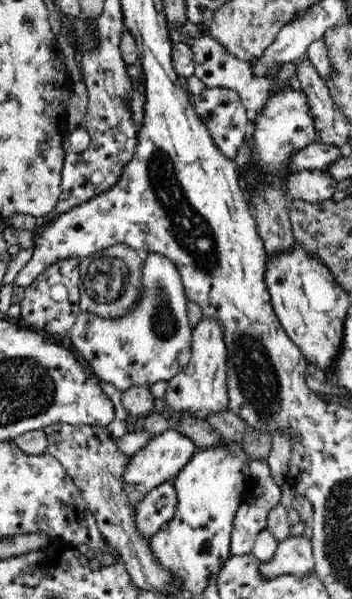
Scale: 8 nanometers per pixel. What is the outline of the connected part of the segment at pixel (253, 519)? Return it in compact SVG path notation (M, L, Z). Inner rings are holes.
M265 458L251 459L247 472L246 488L236 511L230 533L230 555L233 556L245 556L252 553L257 534L266 528L269 510L275 507L281 499L281 488L273 482L271 470L269 470Z

